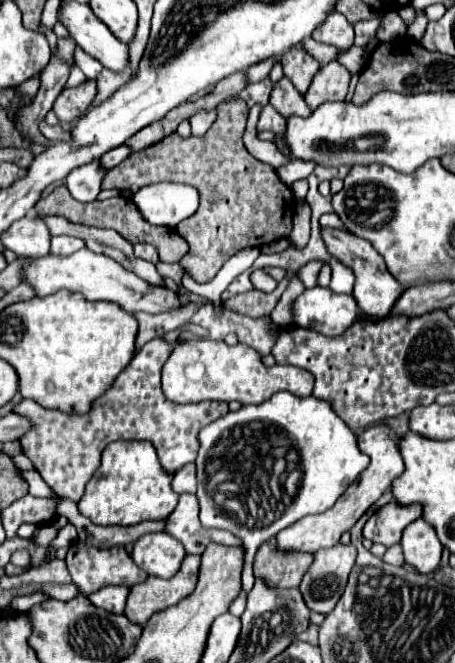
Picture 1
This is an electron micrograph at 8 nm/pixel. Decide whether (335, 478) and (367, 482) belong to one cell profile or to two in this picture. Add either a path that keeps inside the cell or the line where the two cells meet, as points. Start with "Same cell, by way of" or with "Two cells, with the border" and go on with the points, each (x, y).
Two cells, with the border (333, 506), (341, 497), (341, 494), (344, 494), (345, 490), (348, 490), (348, 487), (359, 477), (359, 474), (369, 466), (370, 456), (368, 455)

